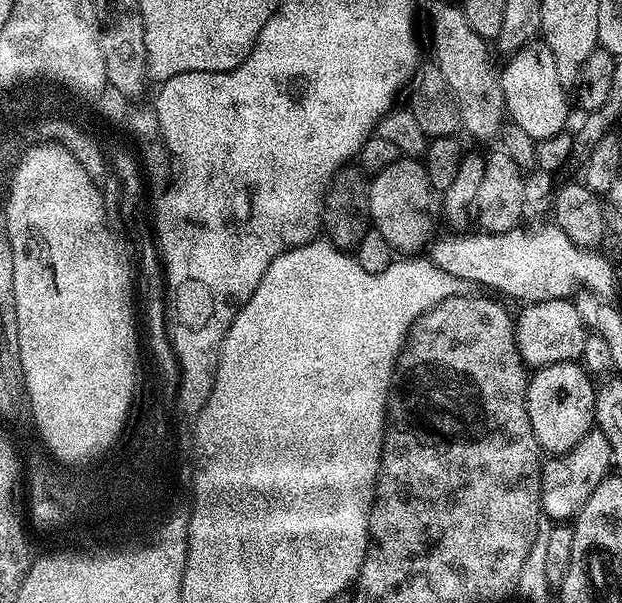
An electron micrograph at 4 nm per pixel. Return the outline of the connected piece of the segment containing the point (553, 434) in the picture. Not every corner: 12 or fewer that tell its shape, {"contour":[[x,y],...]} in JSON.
{"contour":[[577,361],[529,375],[542,452],[565,455],[594,430],[597,392]]}

